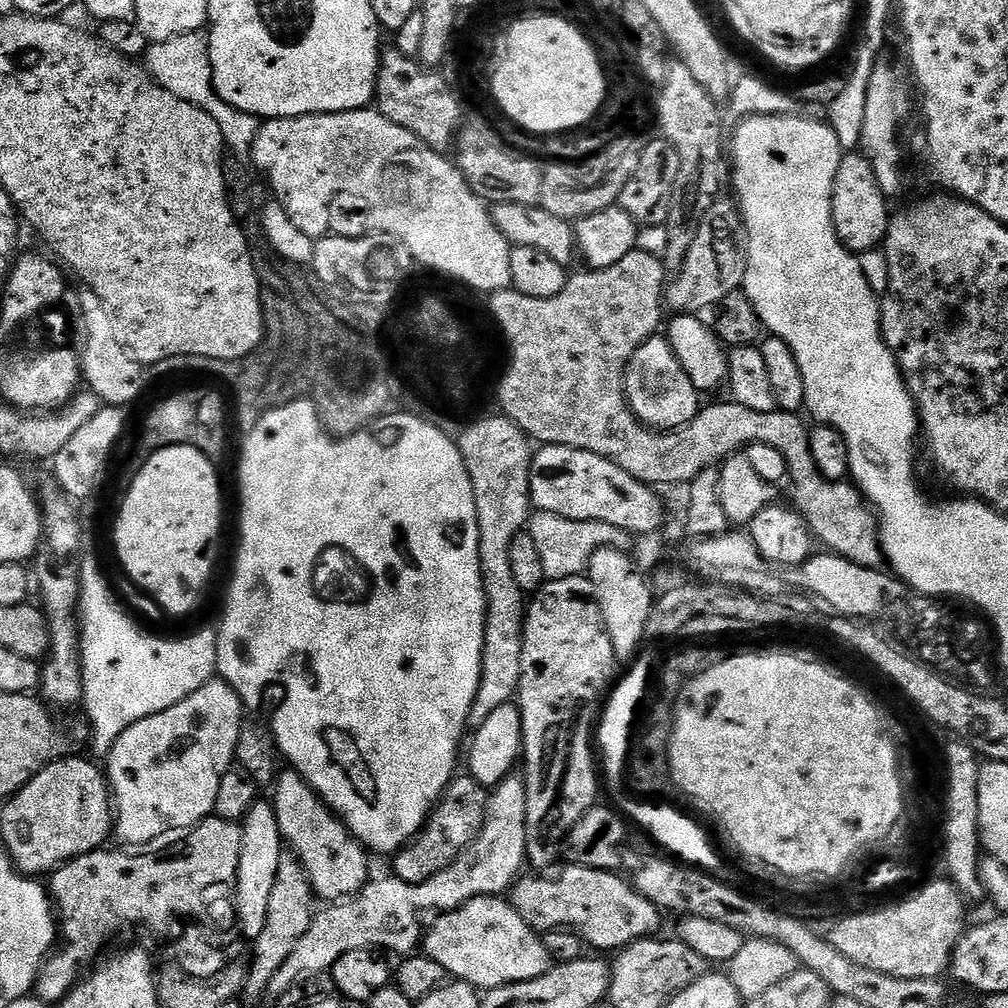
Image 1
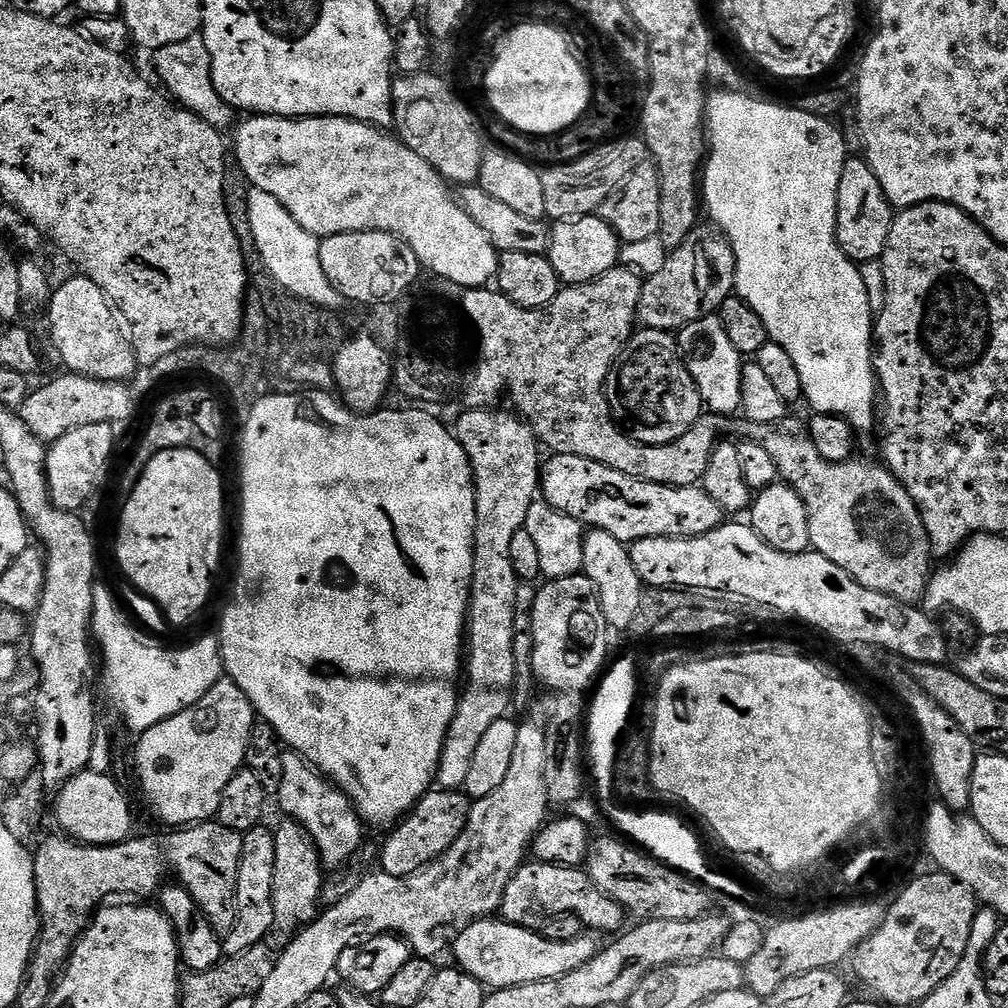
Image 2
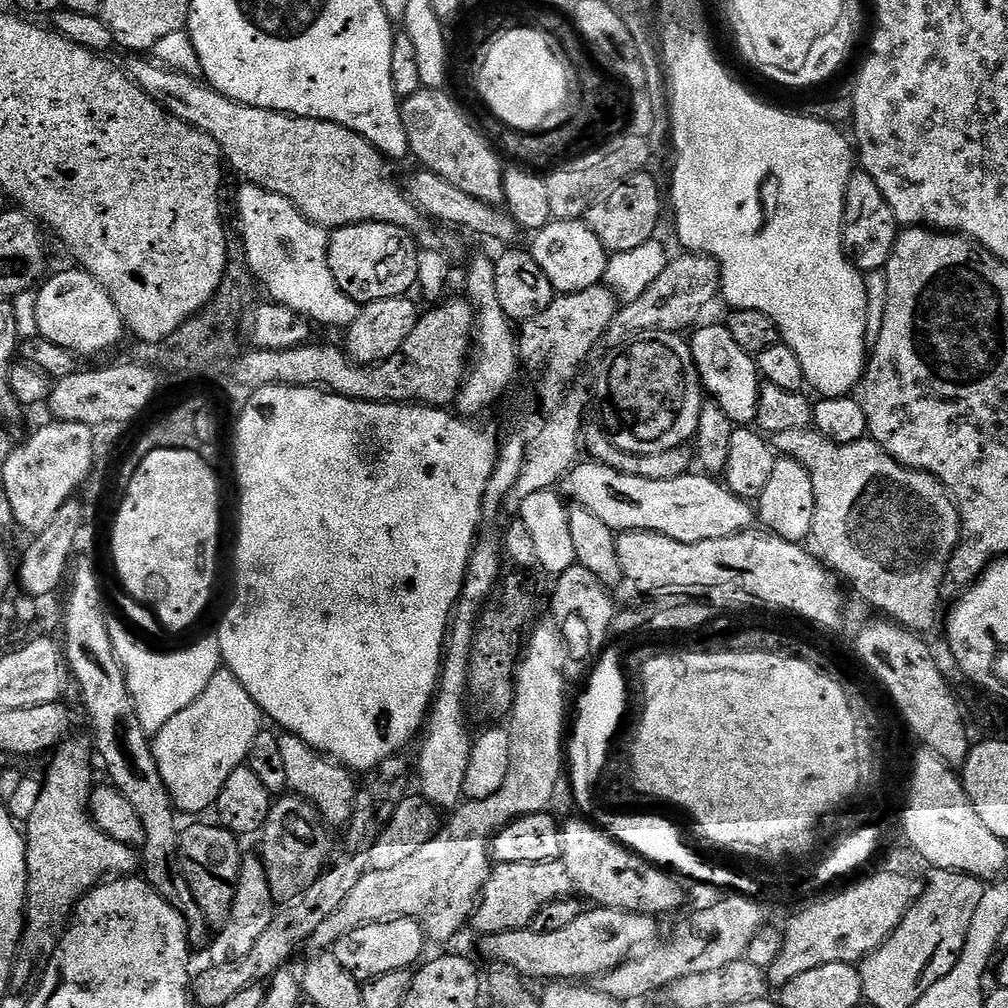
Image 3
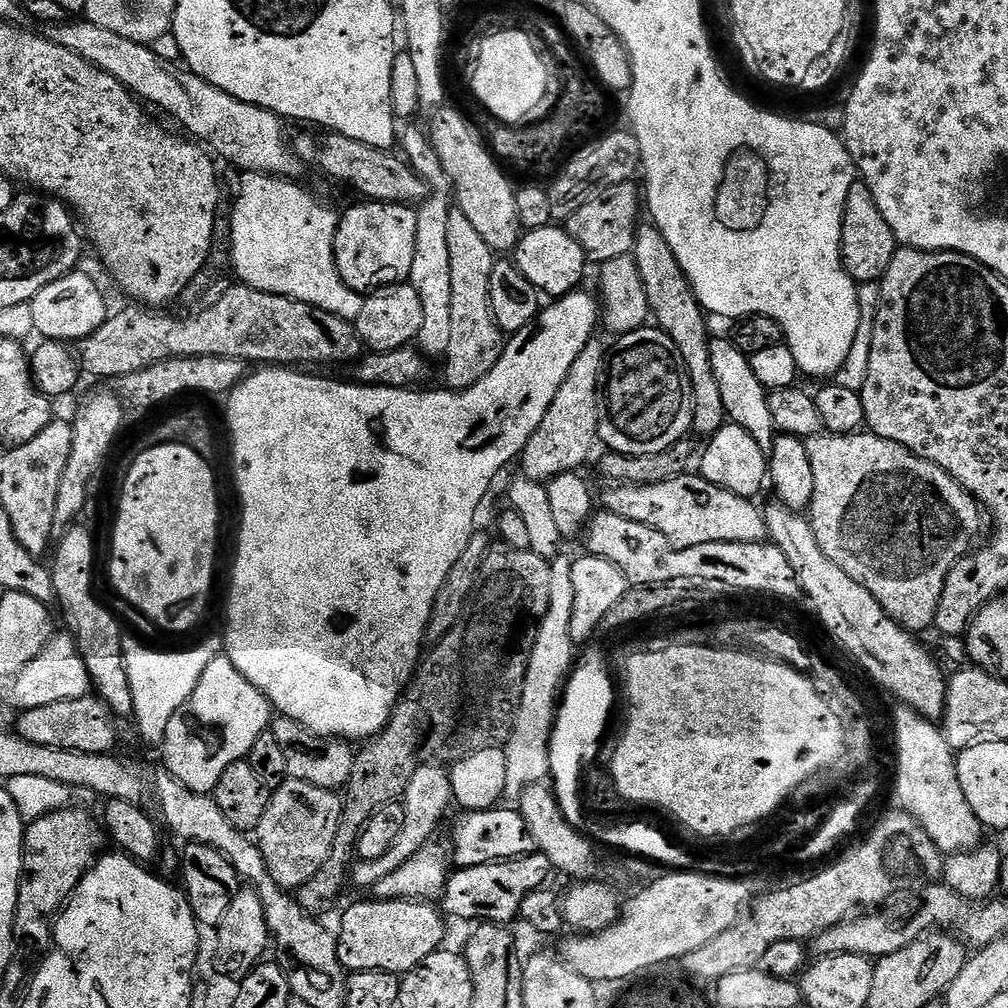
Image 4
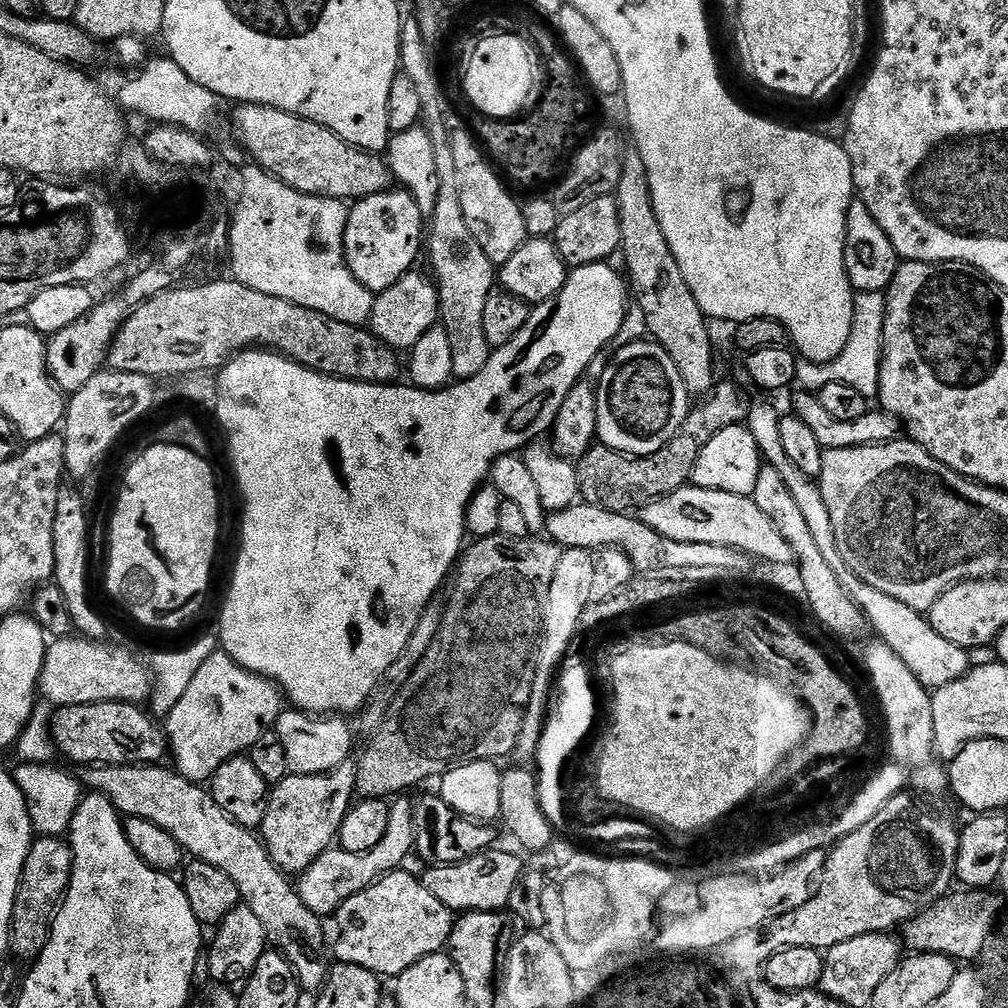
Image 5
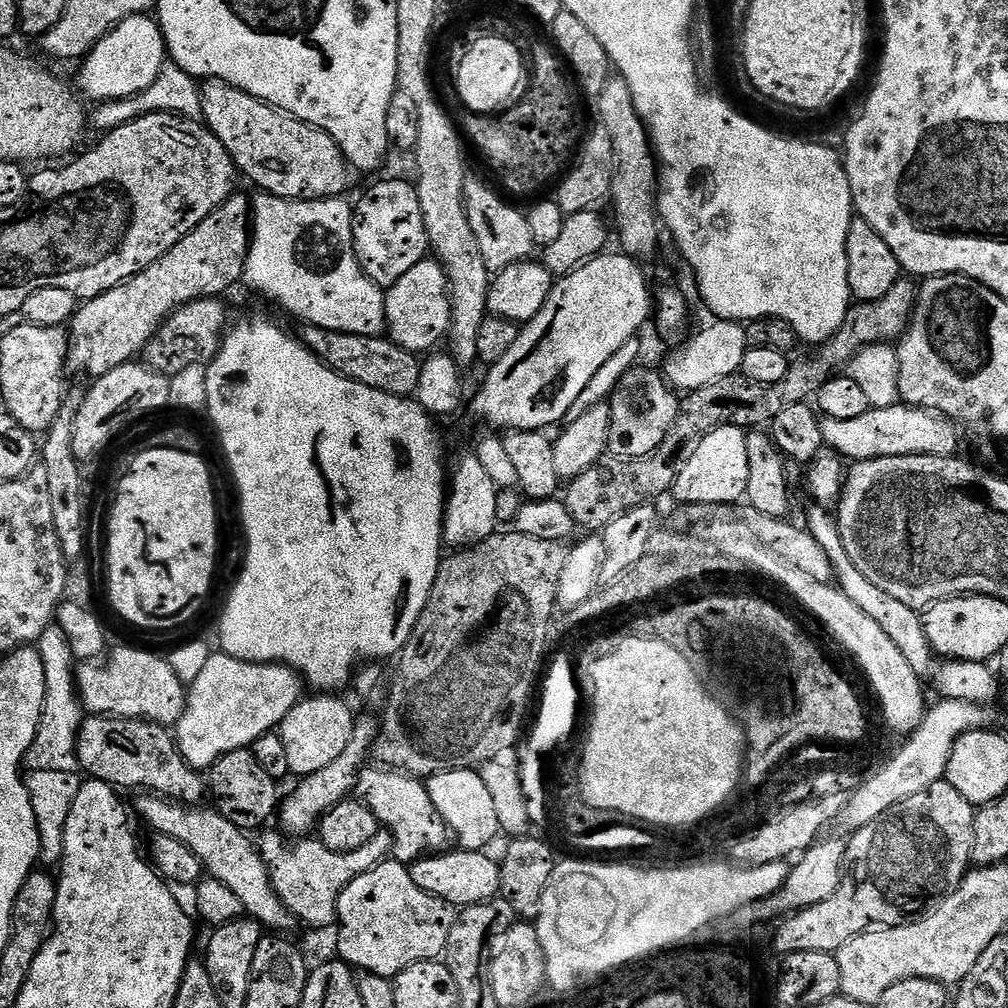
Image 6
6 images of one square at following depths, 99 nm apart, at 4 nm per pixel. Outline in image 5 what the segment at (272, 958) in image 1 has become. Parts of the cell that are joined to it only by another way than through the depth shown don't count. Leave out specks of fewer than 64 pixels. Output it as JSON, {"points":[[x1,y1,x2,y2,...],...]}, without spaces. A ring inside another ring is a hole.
{"points":[[352,762,338,766,333,772,305,776,289,774,282,782,275,784,268,793,266,818,258,829,264,842,264,849,270,854,272,861,285,874,299,874,306,871,322,853,333,847,334,841,339,837,342,822,346,818,348,809,352,807,356,795,356,766]]}

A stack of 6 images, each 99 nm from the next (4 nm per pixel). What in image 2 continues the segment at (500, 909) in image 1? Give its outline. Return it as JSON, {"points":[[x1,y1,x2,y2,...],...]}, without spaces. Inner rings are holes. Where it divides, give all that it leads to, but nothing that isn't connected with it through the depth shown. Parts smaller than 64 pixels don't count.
{"points":[[481,918,474,921,452,945,451,955,456,955,455,963,468,972,481,984,489,989,509,988,510,986,522,986,526,982,542,982,546,978,558,978,570,970,576,970,590,958,594,958,598,951,597,937,592,934,583,934,569,941,551,941,541,935,539,931,530,928,519,928,508,924,503,918]]}

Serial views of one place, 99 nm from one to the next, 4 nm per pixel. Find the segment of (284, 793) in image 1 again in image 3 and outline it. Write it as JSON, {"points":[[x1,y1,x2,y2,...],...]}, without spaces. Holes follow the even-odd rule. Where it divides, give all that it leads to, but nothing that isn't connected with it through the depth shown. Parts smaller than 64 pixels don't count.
{"points":[[284,734,280,736,280,745,282,746,282,767,286,769,286,782,289,789,295,795,301,796,303,800,311,802,319,810,325,824,347,825,356,801,357,777,344,765,337,764,325,753,314,750,306,742,302,742,302,738]]}

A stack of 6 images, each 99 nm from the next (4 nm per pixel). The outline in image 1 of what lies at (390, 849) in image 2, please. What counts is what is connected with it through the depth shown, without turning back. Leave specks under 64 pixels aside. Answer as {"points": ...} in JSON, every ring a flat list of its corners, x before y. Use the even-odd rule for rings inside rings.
{"points":[[457,775,448,785,428,822,409,844,395,853,392,864,395,879,407,884,421,884,442,870,446,870,464,853,469,844,476,841,488,817,489,793,483,784,472,779,471,775]]}

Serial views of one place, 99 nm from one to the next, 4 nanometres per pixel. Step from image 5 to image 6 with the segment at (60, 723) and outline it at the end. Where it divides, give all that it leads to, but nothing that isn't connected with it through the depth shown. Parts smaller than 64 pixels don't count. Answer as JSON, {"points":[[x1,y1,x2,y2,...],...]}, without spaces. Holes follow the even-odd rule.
{"points":[[89,715,84,723,80,726,80,733,78,734,78,742,76,743,76,753,80,759,80,766,83,771,87,773,93,780,101,780,107,784,112,785,117,790,125,790,124,788,140,788,136,790,143,790,148,794,159,794,167,796,169,800,178,800,182,804,191,804,193,806,199,805,203,796,206,796,206,780,197,769,191,768,186,762,184,755,180,753,180,747,176,744,176,737,165,725,155,724,149,720,127,720,126,718,118,718,117,716,93,716]]}

